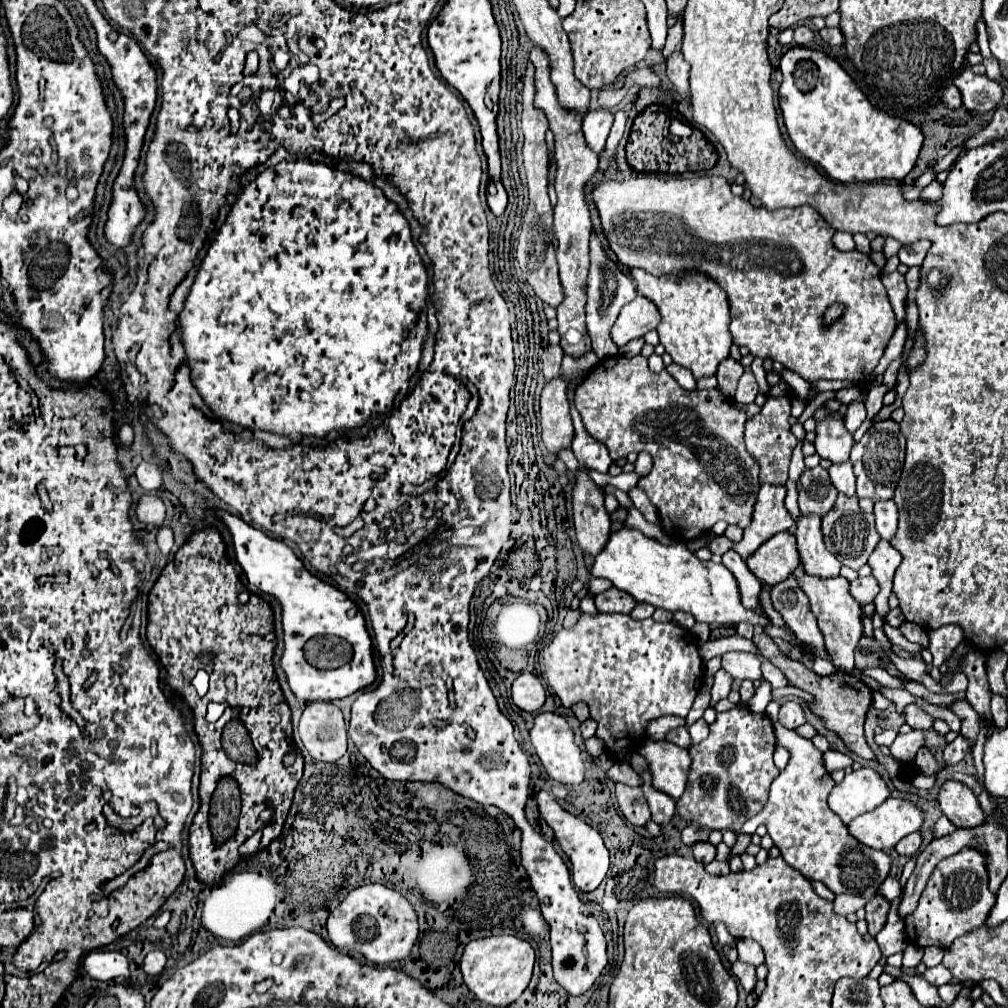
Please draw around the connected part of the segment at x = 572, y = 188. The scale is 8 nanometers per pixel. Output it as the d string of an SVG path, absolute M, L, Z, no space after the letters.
M534 47L530 53L530 61L536 67L536 99L534 105L540 107L548 121L550 129L556 137L556 161L558 161L558 175L556 175L556 193L558 203L554 209L553 235L558 239L558 265L560 265L560 281L564 287L564 301L558 305L558 333L562 337L560 347L564 353L572 357L580 357L586 351L590 351L590 337L584 323L584 305L586 305L586 293L584 283L588 275L588 239L592 231L590 223L590 209L586 203L586 183L594 177L598 169L598 155L586 145L584 135L580 133L580 117L564 111L556 99L554 85L550 81L550 67L548 57Z

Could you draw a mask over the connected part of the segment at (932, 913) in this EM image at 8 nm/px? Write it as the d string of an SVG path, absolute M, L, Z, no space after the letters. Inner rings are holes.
M964 847L964 851L942 859L932 871L918 909L904 921L908 941L914 941L918 947L936 945L946 949L960 935L972 933L974 927L982 927L994 903L996 897L988 891L988 869L984 867L984 855L980 855L974 847Z

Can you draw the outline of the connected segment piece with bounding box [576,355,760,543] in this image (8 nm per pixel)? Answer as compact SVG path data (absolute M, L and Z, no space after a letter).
M614 355L600 359L590 369L586 379L576 387L576 409L580 411L588 433L608 447L614 461L632 451L646 451L652 455L654 467L646 477L638 481L638 489L642 489L656 505L662 527L668 535L672 535L674 541L688 543L710 531L712 525L720 519L742 529L750 523L752 507L760 491L758 463L748 455L744 447L746 415L734 409L732 399L722 395L718 389L696 389L692 395L692 391L682 389L666 371L652 373L648 369L646 357Z

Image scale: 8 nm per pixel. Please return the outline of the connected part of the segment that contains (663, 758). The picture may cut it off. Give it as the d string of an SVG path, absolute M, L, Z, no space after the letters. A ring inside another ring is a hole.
M644 739L638 753L648 761L652 771L652 785L670 797L678 799L686 787L686 775L690 769L688 749L682 749L670 741Z

